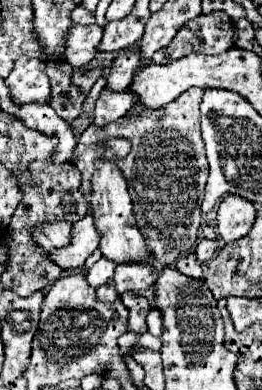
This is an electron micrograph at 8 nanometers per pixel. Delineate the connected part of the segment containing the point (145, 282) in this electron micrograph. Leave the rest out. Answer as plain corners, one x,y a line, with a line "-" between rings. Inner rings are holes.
189,89
169,105
155,111
133,105
133,111
139,113
137,117
125,115
103,129
89,125
79,137
73,151
73,163
81,171
81,193
89,195
91,191
93,155
107,155
115,161
127,179
137,227
141,229
149,251
155,253
153,269
149,269
149,265
117,265
113,275
117,293
149,289
165,265
173,265
181,253
191,253
193,245
199,241
197,231
201,225
201,203
209,175
209,163
199,129
199,103
201,89
-
113,137
123,137
131,143
131,151
125,157
115,157
103,147
99,149
99,145

